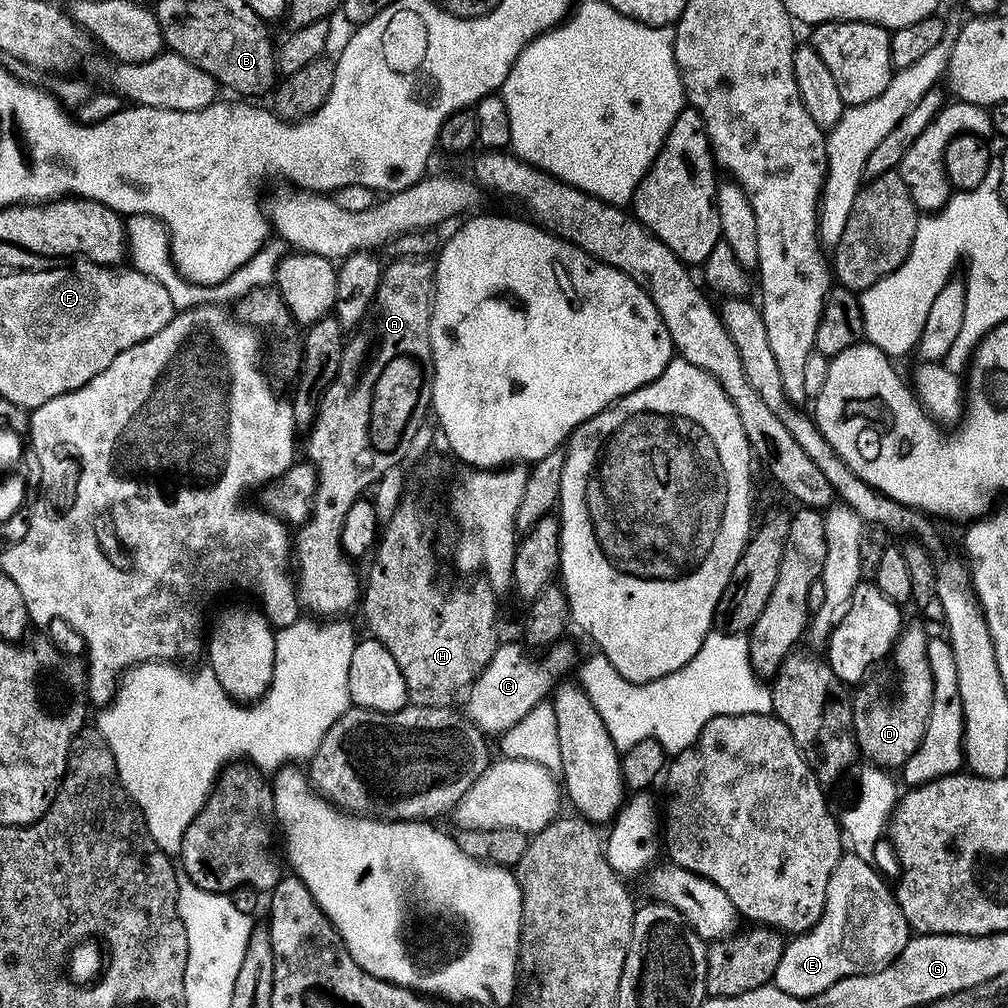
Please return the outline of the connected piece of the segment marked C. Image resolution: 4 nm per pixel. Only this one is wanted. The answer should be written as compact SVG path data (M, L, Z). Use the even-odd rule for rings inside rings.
M564 638L557 640L541 655L545 655L541 660L527 656L532 654L526 651L523 643L497 643L490 662L480 671L480 676L472 683L471 688L467 689L468 701L464 708L462 707L463 715L485 734L503 734L510 731L515 724L522 722L522 718L526 718L526 714L530 714L530 710L549 699L550 693L561 678L564 678L560 676L566 675L572 667L572 671L577 667L576 648L566 641Z

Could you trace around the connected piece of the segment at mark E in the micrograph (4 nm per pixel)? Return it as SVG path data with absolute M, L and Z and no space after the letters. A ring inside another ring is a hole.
M853 854L841 855L834 874L830 874L830 886L826 886L822 918L810 931L793 935L785 943L775 987L791 996L811 998L842 978L885 968L904 949L910 938L908 919L902 914L895 891L872 866Z

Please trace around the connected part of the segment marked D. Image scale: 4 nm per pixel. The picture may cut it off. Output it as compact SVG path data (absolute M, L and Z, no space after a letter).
M905 623L890 653L893 666L904 672L898 676L900 696L896 696L891 681L867 681L851 697L854 736L859 755L863 759L865 756L865 761L885 770L903 769L904 763L918 750L930 719L931 703L934 701L934 678L927 658L930 636L928 632L924 633L925 625L920 624Z

